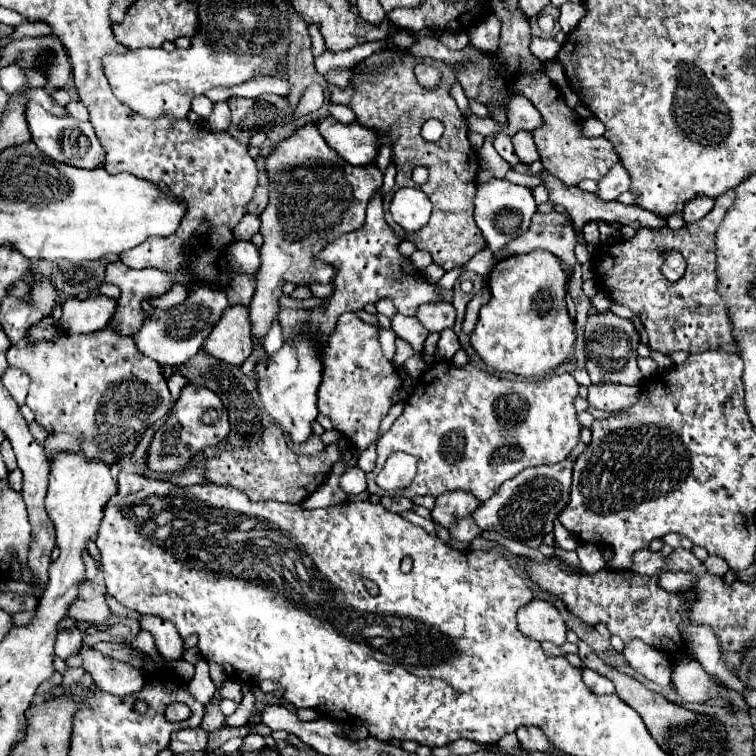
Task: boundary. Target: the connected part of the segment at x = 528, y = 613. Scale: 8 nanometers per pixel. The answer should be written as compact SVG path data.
M534 598L518 610L518 628L538 642L552 642L562 646L566 642L567 626L562 614L548 600Z

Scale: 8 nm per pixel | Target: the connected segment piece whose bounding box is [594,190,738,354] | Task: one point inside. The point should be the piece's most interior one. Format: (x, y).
(689, 315)

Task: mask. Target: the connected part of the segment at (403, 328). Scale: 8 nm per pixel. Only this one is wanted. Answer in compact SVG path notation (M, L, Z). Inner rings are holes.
M394 314L392 318L392 330L404 338L406 342L412 344L414 352L418 358L422 358L422 346L424 340L428 336L428 330L414 318L414 316L402 316L402 314Z

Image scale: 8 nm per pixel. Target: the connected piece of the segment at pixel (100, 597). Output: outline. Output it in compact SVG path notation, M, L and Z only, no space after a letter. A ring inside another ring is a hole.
M102 580L80 584L80 596L74 606L70 606L68 616L76 618L76 622L88 622L94 626L108 624L112 610L106 604L106 586Z

